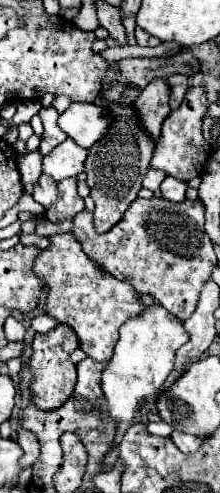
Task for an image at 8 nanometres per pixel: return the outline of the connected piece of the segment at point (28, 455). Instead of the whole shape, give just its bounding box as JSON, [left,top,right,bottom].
[18,429,38,467]

